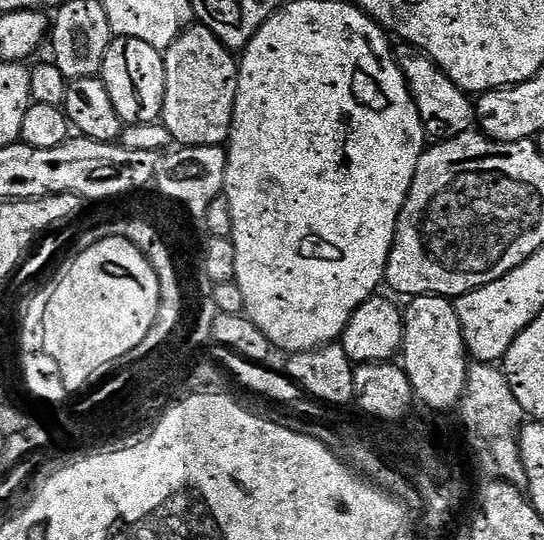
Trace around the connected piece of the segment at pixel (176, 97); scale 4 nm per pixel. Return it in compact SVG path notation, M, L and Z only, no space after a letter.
M191 26L172 42L164 55L166 81L160 123L168 130L171 141L188 148L225 145L230 138L238 89L239 61L235 53L225 48L212 30Z

